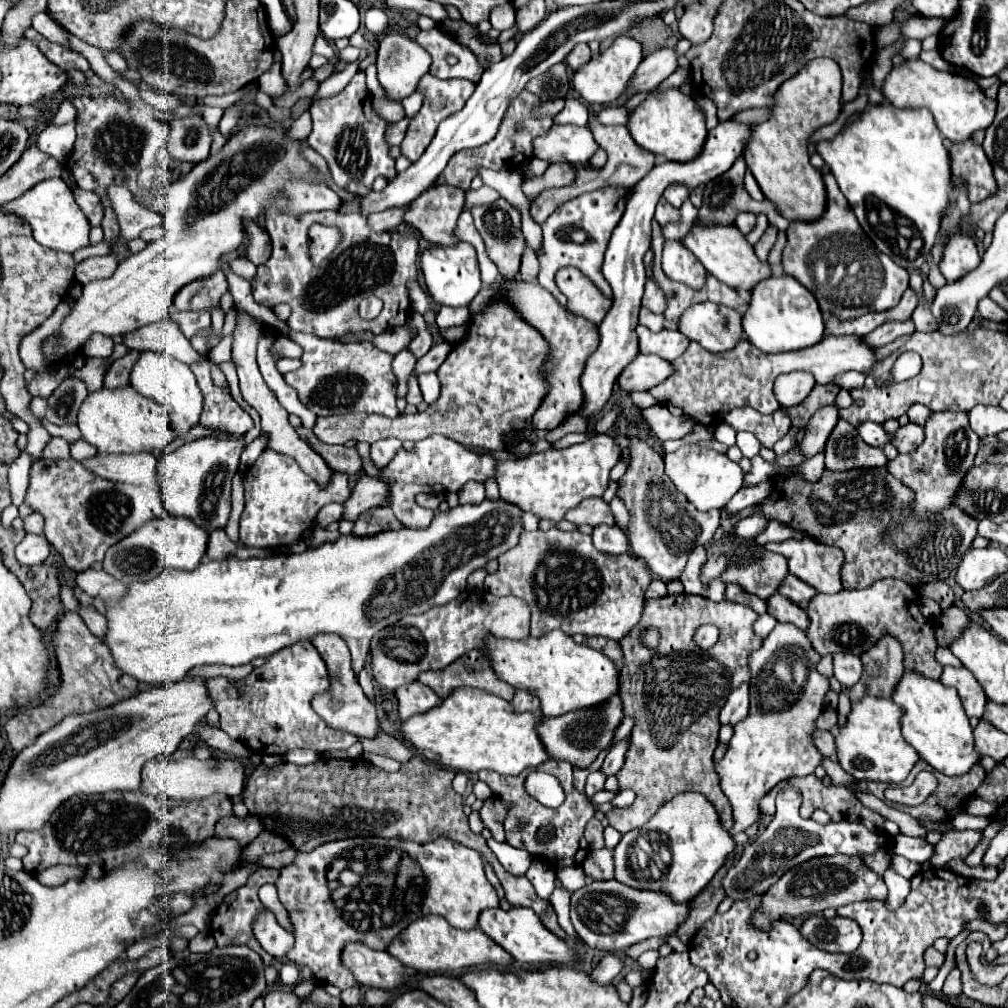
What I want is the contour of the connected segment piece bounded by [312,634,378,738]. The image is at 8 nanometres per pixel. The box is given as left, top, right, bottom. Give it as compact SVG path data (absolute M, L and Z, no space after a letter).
M320 634L320 636L314 636L312 644L320 652L322 660L326 662L326 666L330 668L330 680L332 680L330 682L330 690L326 690L326 694L314 696L314 702L312 702L314 712L330 728L338 728L338 730L346 730L346 732L356 734L356 736L368 736L368 738L372 738L378 732L376 706L364 694L362 686L356 680L356 674L354 674L352 662L350 662L350 650L348 650L346 642L338 634Z

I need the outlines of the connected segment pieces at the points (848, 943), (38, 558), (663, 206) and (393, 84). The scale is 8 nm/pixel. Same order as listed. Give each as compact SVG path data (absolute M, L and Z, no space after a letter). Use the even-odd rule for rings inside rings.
M812 914L802 922L800 932L808 942L824 952L850 954L862 942L860 926L854 920L842 916L826 920L822 914Z
M26 534L26 538L16 546L16 560L26 566L42 564L50 554L50 544L46 538L36 534Z
M662 196L660 202L658 202L658 206L656 206L656 216L654 216L654 218L658 220L660 226L666 226L668 222L678 220L678 210L676 210L674 206L670 206L670 204L664 200L664 196Z
M402 34L384 36L378 46L378 60L376 60L378 80L380 80L380 86L384 88L386 96L394 102L402 102L404 98L408 98L410 94L416 92L418 82L424 74L428 74L430 64L432 64L430 54L418 42L410 40L408 36L402 36Z

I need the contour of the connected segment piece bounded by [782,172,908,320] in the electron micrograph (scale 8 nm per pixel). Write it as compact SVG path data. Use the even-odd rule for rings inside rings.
M830 172L824 174L824 184L828 194L824 214L812 222L790 222L786 230L788 244L782 256L784 272L812 290L822 312L836 314L842 320L862 316L868 310L890 310L900 302L908 288L908 272L866 238ZM852 260L860 262L860 272L856 276L848 274L848 264Z

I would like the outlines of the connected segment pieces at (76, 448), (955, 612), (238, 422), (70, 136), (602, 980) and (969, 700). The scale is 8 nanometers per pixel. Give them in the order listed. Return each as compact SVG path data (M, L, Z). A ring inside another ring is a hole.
M80 438L80 440L76 440L76 442L72 444L72 454L74 454L74 456L84 456L86 452L88 452L88 458L92 458L92 456L98 454L98 450L94 450L94 446L90 446L84 438Z
M950 606L942 612L938 624L934 626L934 634L938 640L938 646L948 646L956 636L960 636L960 632L966 628L968 624L968 616L958 608L958 606Z
M210 358L194 362L190 366L204 394L204 410L200 416L200 424L206 428L218 428L218 438L222 440L240 440L248 430L254 428L254 420L236 404L230 388L220 388L214 384L212 366L218 364Z
M74 122L66 124L66 126L46 126L40 134L38 134L38 142L36 146L42 148L44 152L48 152L50 156L54 156L60 164L66 162L72 144L74 144L76 132L74 132Z
M606 956L602 958L602 962L592 970L590 978L594 978L594 982L598 982L600 986L612 984L612 980L622 972L622 962L616 956Z
M944 666L940 682L944 686L954 686L958 690L962 706L964 706L964 710L966 710L966 714L970 718L972 716L976 716L976 718L982 716L986 696L984 696L984 690L980 688L980 684L976 682L976 678L974 678L974 674L970 670L966 670L964 666L960 666L960 668Z

